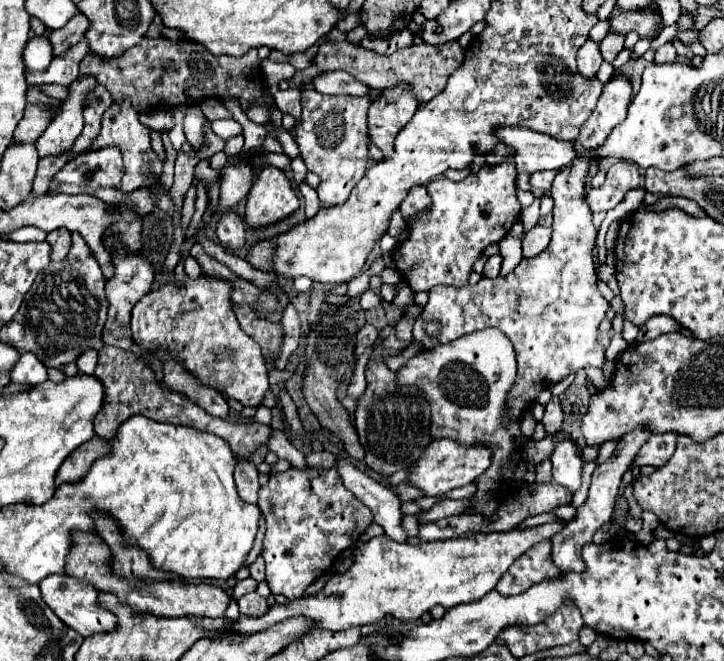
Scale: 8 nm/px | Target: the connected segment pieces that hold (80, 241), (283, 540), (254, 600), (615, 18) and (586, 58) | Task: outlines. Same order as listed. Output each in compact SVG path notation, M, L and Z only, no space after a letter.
M73 233L73 247L67 257L69 259L65 259L65 263L53 263L47 271L39 273L25 295L19 313L13 317L13 321L25 327L23 339L13 343L13 347L19 353L33 351L43 365L57 369L75 361L87 349L101 349L101 331L109 309L105 277L95 255L79 233Z
M309 467L305 471L273 473L269 483L259 489L257 505L267 519L263 541L267 585L273 595L285 595L287 599L301 599L305 589L331 571L339 555L353 547L371 523L371 509L345 489L335 467L329 471Z
M251 591L237 599L239 613L247 617L263 617L269 611L269 603L257 591Z
M613 9L611 13L611 29L619 31L619 33L629 33L629 31L637 31L639 37L647 37L647 35L655 35L655 29L661 23L661 16L649 14L645 10L627 11L621 13L617 9Z
M587 39L585 45L577 51L577 67L583 77L595 77L599 65L603 63L599 43L593 39Z

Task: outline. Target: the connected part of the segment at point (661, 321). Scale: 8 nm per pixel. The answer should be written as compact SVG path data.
M651 317L651 321L645 323L645 327L641 327L639 335L637 335L637 341L651 341L651 339L657 339L659 335L663 333L673 333L673 331L679 331L681 327L671 319L671 317Z

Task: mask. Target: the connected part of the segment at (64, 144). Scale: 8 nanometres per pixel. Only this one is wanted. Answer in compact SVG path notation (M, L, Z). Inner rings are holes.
M79 77L69 85L69 95L61 101L61 113L57 113L45 133L35 141L39 157L61 155L71 149L83 129L83 111L95 87L97 81L93 81L93 77Z

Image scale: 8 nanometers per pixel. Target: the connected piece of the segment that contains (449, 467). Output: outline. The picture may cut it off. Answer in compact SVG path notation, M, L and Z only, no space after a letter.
M433 439L427 447L425 453L421 455L421 461L417 461L417 465L409 467L409 477L407 481L421 489L425 495L445 495L451 489L463 487L473 483L489 465L491 465L491 457L489 457L489 449L487 447L463 447L455 441L437 441Z

